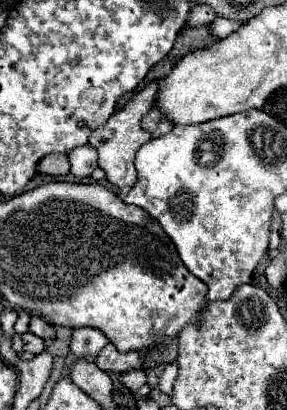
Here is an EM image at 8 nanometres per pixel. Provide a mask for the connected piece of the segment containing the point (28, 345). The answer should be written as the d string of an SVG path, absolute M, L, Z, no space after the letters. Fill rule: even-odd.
M25 333L23 335L23 351L29 351L29 353L33 353L33 355L37 355L37 353L41 353L43 349L45 349L45 345L43 345L43 339L39 339L37 335L33 335L33 333Z

